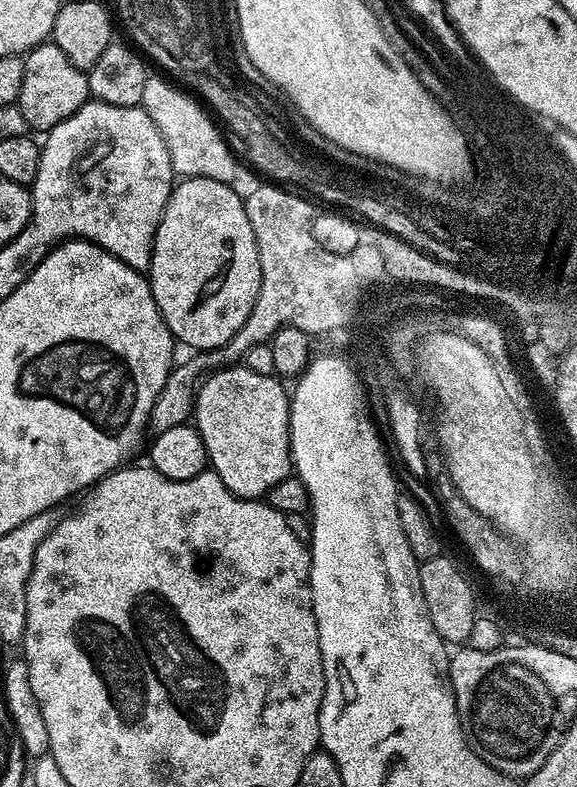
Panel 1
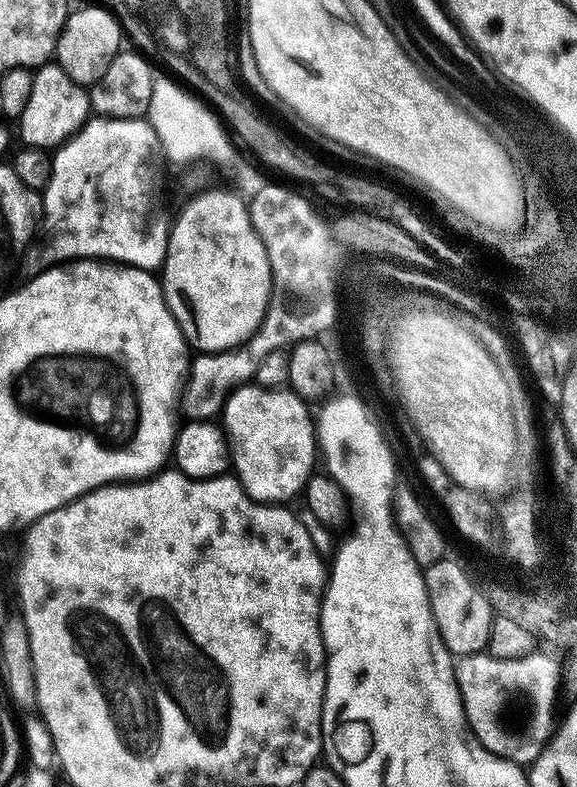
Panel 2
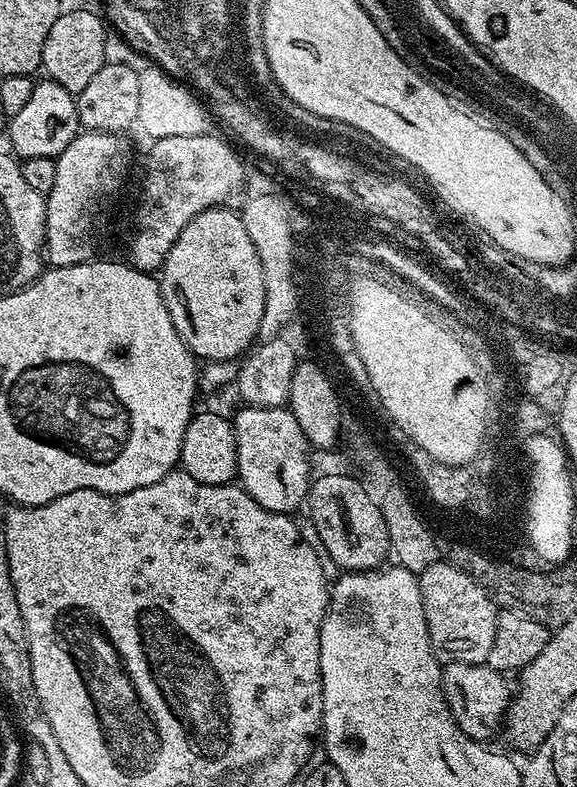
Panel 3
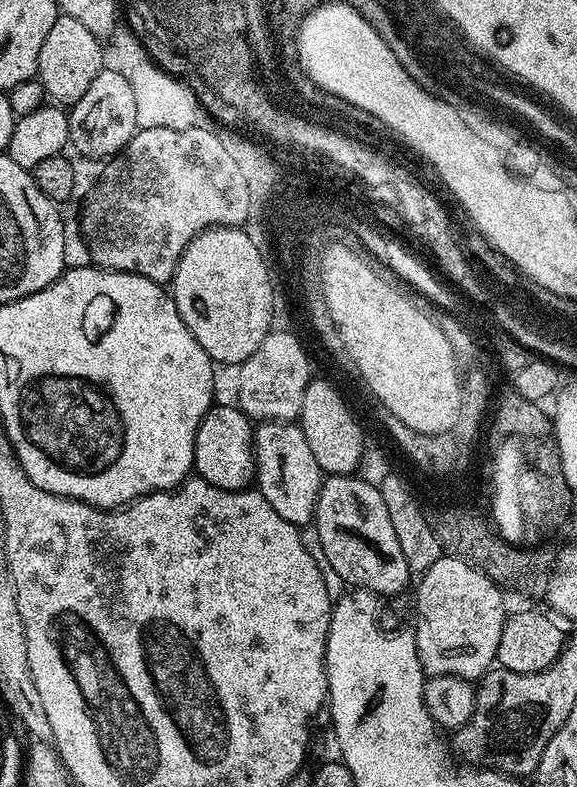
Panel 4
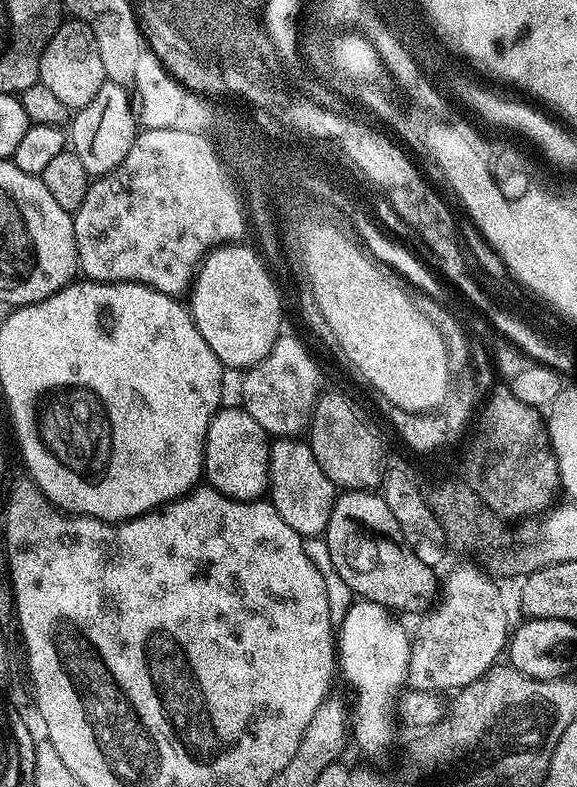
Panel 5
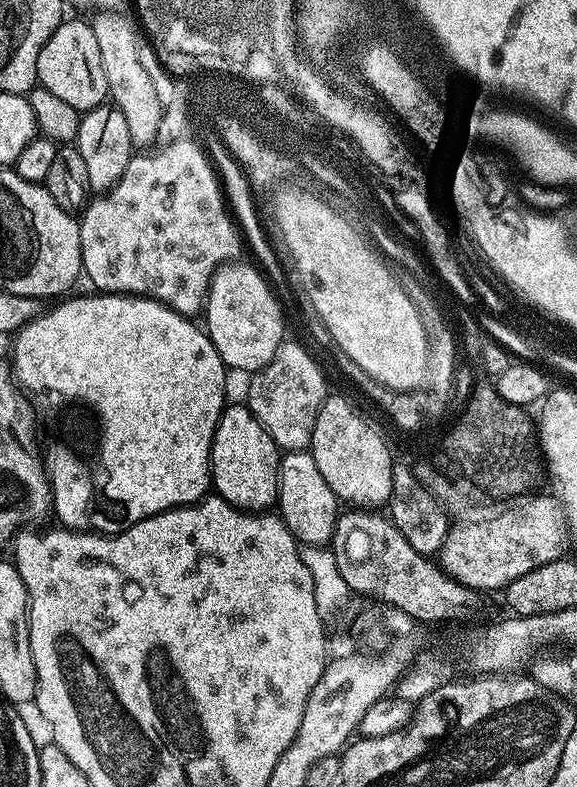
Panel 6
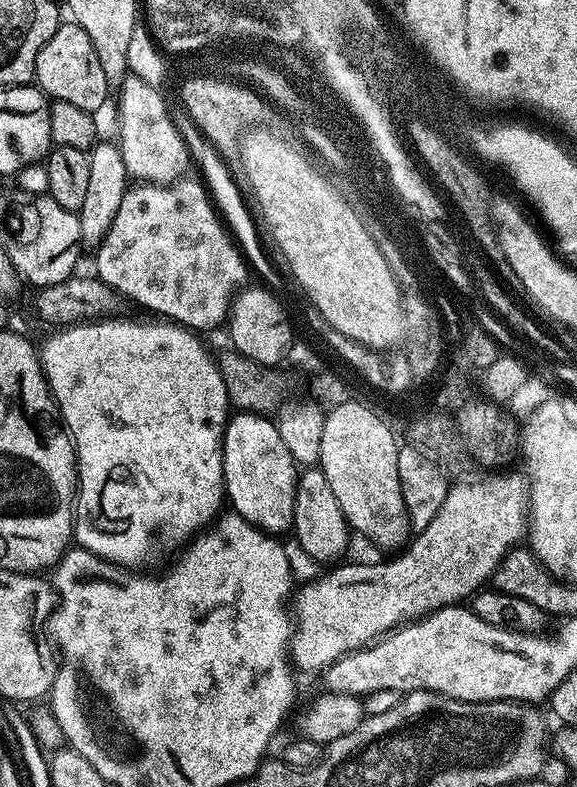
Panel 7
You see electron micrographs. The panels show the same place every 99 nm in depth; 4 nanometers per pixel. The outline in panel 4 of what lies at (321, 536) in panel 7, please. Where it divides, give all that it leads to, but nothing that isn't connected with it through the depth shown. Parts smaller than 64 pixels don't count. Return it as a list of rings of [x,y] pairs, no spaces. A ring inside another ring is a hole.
[[[260,422],[254,428],[256,454],[255,487],[286,518],[297,526],[311,525],[322,481],[322,473],[314,453],[296,422]]]

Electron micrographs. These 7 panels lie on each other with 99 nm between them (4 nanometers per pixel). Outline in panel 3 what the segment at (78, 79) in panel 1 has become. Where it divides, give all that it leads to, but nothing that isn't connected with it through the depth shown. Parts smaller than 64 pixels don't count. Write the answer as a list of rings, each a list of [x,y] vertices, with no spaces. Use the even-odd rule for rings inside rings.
[[[47,78],[36,83],[34,94],[30,94],[25,108],[11,116],[9,124],[12,124],[8,128],[8,136],[12,139],[11,151],[21,161],[47,156],[58,157],[68,149],[70,142],[74,142],[74,138],[82,131],[76,96],[62,86],[58,86],[58,82]]]

